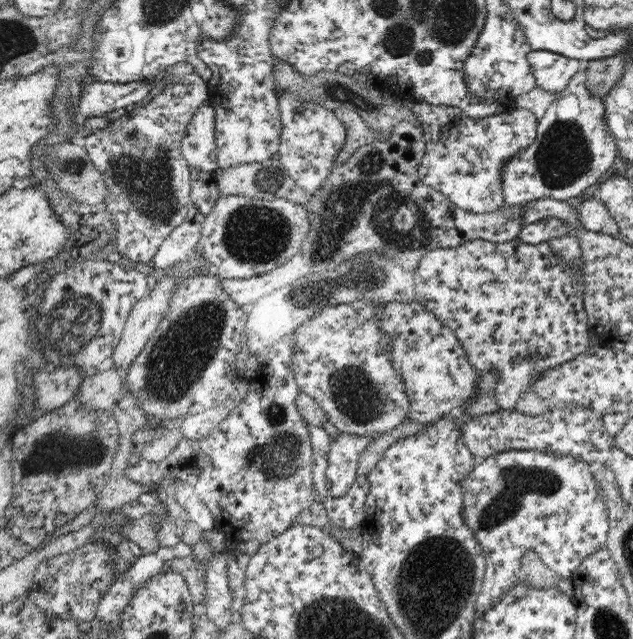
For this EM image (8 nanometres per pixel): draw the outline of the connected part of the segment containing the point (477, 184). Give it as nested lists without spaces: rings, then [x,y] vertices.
[[[408,100],[405,106],[411,109],[423,124],[422,136],[426,140],[426,155],[417,168],[417,172],[424,183],[436,188],[455,206],[470,213],[485,214],[505,206],[500,172],[513,156],[521,154],[521,150],[529,148],[529,145],[536,139],[538,119],[535,118],[535,114],[528,109],[517,109],[510,106],[509,111],[505,109],[487,118],[473,119],[466,116],[463,110],[457,107],[411,103]]]

